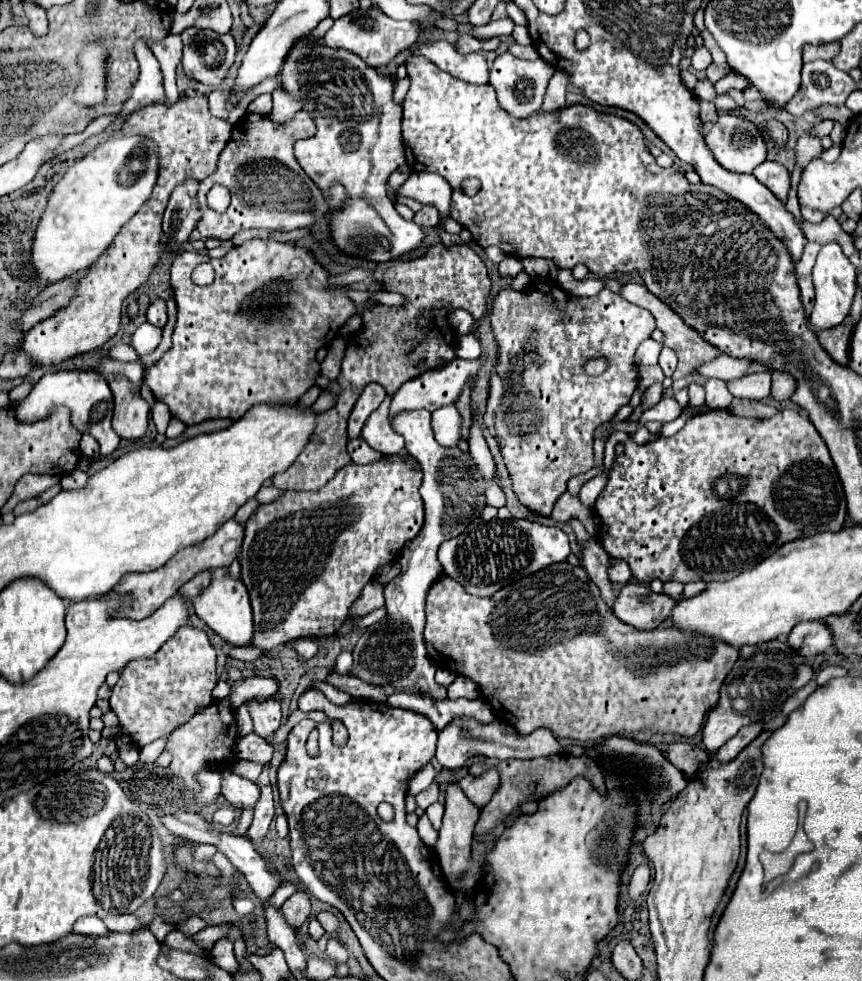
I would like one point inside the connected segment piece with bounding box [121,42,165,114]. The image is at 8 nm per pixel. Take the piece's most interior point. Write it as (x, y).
(148, 90)

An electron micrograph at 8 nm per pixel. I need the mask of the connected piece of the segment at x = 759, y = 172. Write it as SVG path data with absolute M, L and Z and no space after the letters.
M765 160L761 166L757 166L753 170L753 176L767 186L781 202L787 202L787 194L789 194L789 172L785 166L777 164L777 162L769 162Z

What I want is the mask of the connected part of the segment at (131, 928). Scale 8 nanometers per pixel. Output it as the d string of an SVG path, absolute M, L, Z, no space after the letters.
M129 914L129 916L109 916L109 918L105 918L105 924L113 932L137 932L137 930L145 928L145 922L137 916L133 916L133 914Z

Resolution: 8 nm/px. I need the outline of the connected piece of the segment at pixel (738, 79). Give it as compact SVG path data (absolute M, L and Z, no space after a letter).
M731 72L722 79L720 79L714 86L715 87L730 87L731 89L737 89L743 91L749 83L747 79L736 72Z

